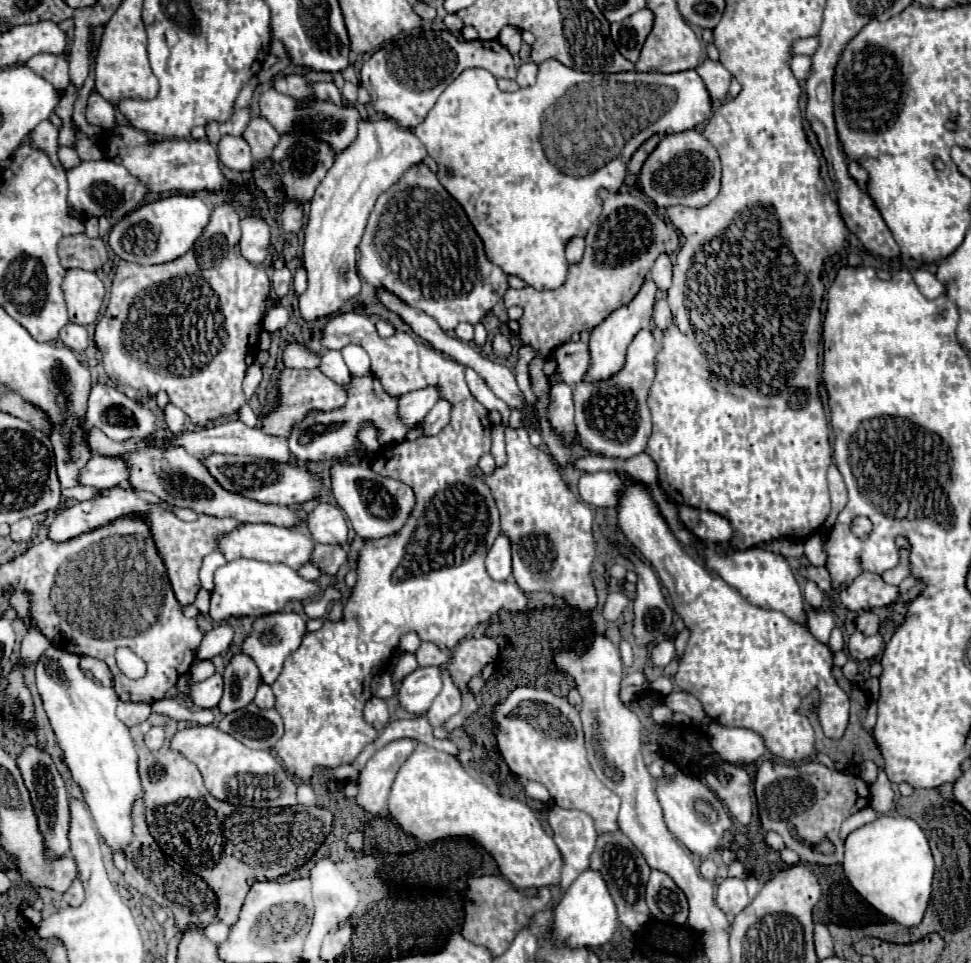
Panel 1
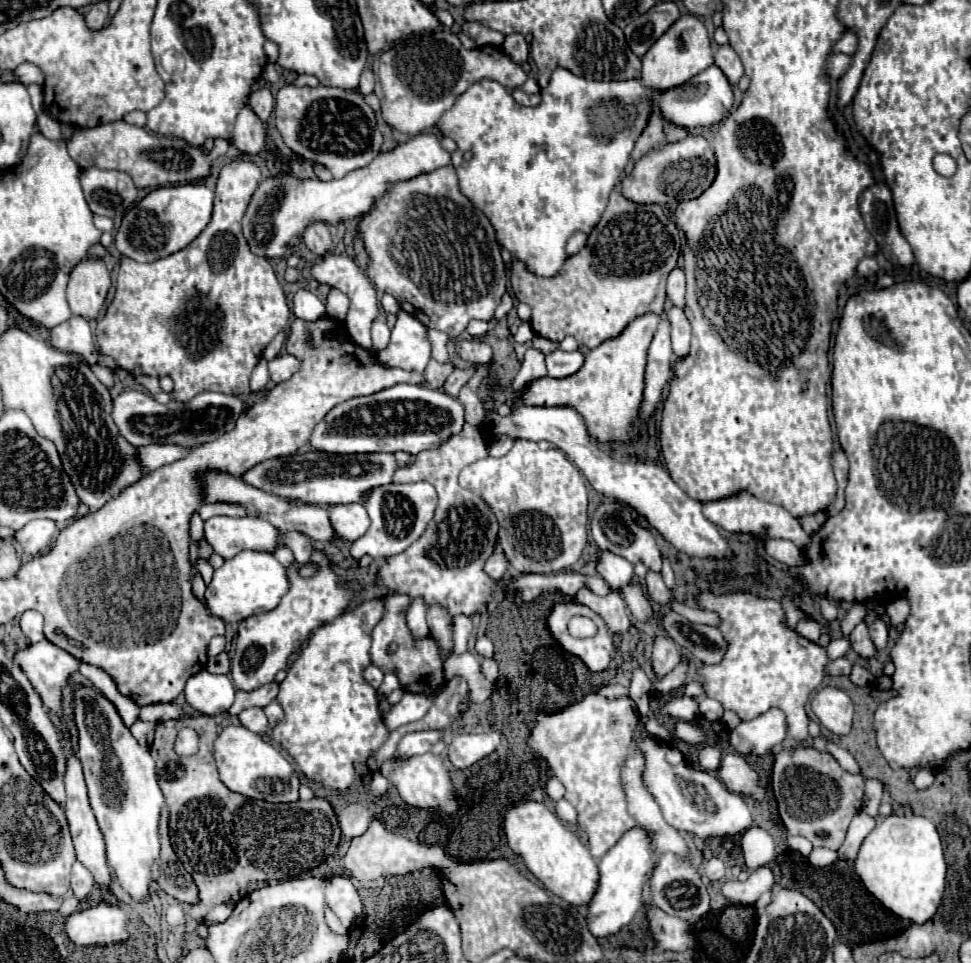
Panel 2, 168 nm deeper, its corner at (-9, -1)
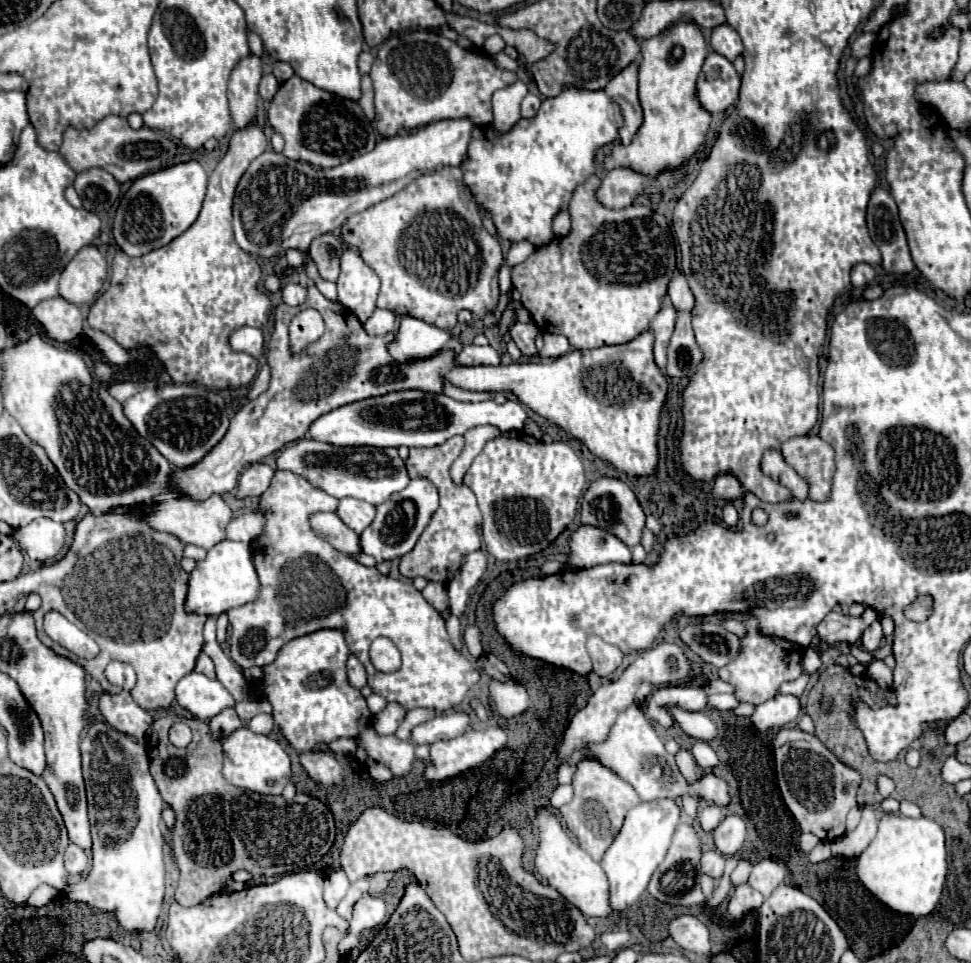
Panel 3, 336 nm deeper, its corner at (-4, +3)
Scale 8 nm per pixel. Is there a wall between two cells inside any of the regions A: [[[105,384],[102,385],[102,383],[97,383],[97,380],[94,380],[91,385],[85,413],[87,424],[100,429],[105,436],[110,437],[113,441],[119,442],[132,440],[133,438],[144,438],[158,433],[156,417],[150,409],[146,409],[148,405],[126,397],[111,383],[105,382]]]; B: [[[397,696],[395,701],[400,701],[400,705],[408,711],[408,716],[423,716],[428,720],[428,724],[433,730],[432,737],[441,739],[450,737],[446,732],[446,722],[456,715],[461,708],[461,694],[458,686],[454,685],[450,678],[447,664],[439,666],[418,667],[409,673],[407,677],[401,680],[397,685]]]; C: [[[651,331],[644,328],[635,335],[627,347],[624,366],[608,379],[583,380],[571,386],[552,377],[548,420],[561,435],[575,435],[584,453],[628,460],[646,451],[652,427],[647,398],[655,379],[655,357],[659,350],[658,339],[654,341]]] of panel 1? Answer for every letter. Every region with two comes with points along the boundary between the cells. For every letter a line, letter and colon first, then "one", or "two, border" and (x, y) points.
A: one
B: two, border (439, 665), (442, 674), (442, 685), (423, 715)
C: two, border (571, 386), (573, 410), (575, 434)

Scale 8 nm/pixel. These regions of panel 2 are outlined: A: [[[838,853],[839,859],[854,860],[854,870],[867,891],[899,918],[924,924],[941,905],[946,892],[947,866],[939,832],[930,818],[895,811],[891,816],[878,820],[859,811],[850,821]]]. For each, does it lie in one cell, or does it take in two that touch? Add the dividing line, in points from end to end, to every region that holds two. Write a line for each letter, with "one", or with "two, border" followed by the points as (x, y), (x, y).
A: two, border (879, 820), (864, 838), (856, 853), (855, 860)

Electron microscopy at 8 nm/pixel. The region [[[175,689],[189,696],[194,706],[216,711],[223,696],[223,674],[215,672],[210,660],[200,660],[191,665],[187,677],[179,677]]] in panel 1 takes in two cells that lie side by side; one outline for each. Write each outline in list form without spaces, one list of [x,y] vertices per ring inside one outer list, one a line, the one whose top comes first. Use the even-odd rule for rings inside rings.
[[[200,660],[198,663],[192,664],[187,679],[191,684],[205,681],[215,672],[215,667],[210,660]]]
[[[214,672],[205,681],[194,684],[191,684],[186,676],[180,676],[175,689],[189,696],[194,706],[216,711],[223,696],[223,674]]]

